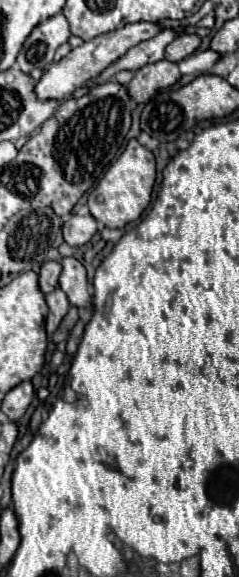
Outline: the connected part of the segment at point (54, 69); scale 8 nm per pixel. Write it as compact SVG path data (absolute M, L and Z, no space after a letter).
M135 22L135 24L127 24L119 30L113 30L113 32L107 32L107 34L101 34L101 36L95 36L93 40L87 40L83 42L81 46L73 48L65 58L61 58L59 62L51 64L43 76L37 80L35 84L35 96L39 100L65 100L67 96L71 96L75 90L79 90L81 86L87 84L87 80L91 80L93 76L101 74L105 68L109 68L115 60L119 60L129 48L137 46L139 42L143 40L149 40L153 38L161 28L157 24L151 24L151 22Z

